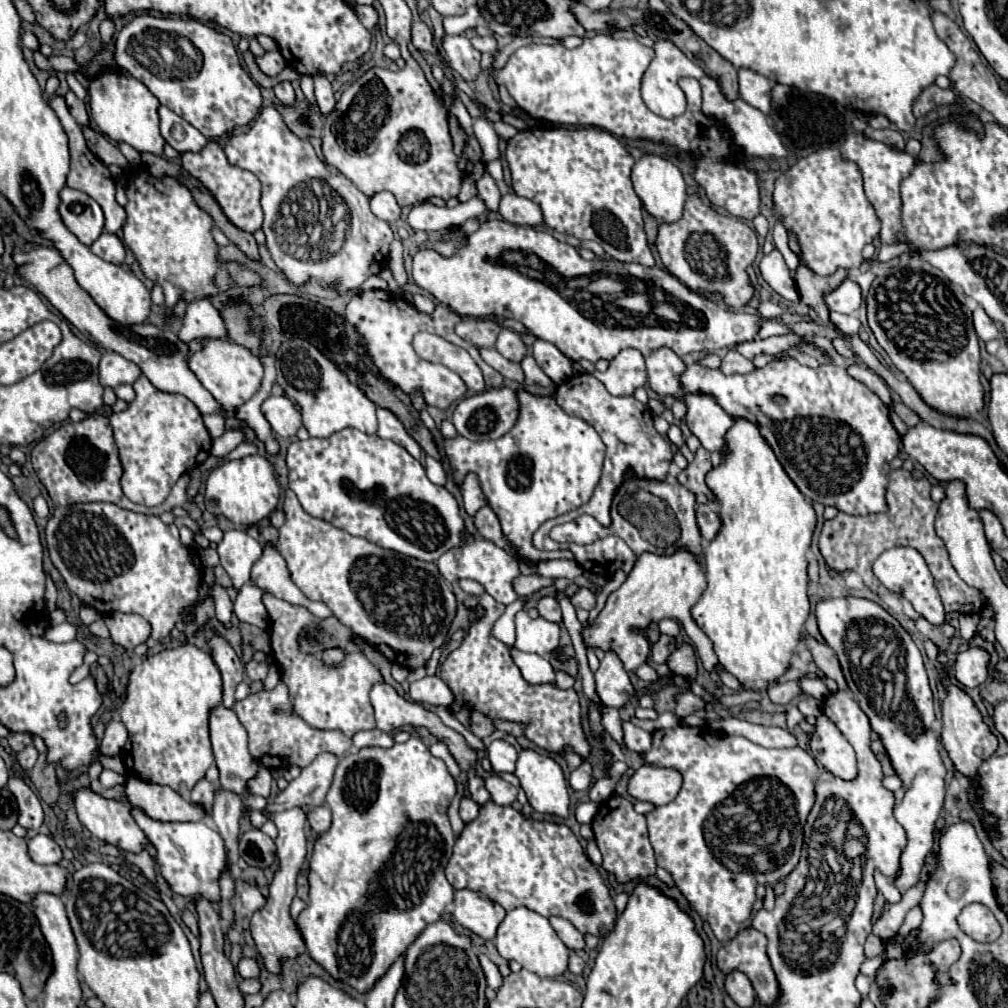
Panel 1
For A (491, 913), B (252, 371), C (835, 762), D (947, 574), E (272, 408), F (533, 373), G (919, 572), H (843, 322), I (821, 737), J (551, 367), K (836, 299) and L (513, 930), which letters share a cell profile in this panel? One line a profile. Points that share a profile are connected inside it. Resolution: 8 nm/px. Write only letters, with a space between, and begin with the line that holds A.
A
B
C I
D
E
F
G
H
J
K
L

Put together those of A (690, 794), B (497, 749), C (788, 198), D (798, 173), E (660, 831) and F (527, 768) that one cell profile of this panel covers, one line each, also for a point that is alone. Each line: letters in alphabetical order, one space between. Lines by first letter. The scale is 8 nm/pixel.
A E
B
C D
F

